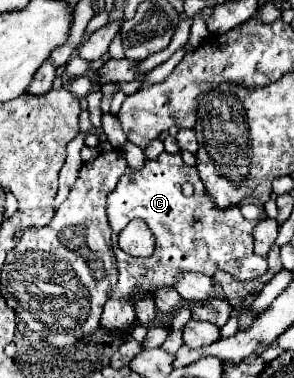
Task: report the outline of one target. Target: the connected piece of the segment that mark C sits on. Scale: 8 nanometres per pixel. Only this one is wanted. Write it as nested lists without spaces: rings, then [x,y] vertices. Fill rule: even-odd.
[[[162,152],[156,160],[148,160],[142,170],[128,168],[126,174],[120,178],[106,206],[108,222],[112,226],[112,250],[118,262],[116,266],[120,276],[100,318],[100,328],[104,332],[122,338],[128,336],[130,330],[136,326],[136,312],[130,306],[130,298],[134,300],[134,290],[140,290],[142,294],[154,298],[156,290],[174,288],[180,274],[186,272],[200,272],[212,276],[218,270],[224,270],[238,280],[258,278],[262,272],[266,272],[268,268],[266,260],[252,252],[254,244],[252,230],[266,216],[258,220],[246,220],[240,212],[240,206],[232,206],[230,210],[224,212],[216,210],[210,206],[210,202],[200,200],[200,190],[204,190],[204,186],[196,170],[186,166],[180,154],[168,154],[168,152]],[[186,182],[194,186],[192,196],[182,194],[182,184]],[[194,204],[208,204],[208,206],[202,206],[200,210],[194,212]],[[134,218],[144,220],[156,238],[154,254],[148,258],[134,258],[122,252],[118,246],[120,230],[124,230],[128,220]]]

